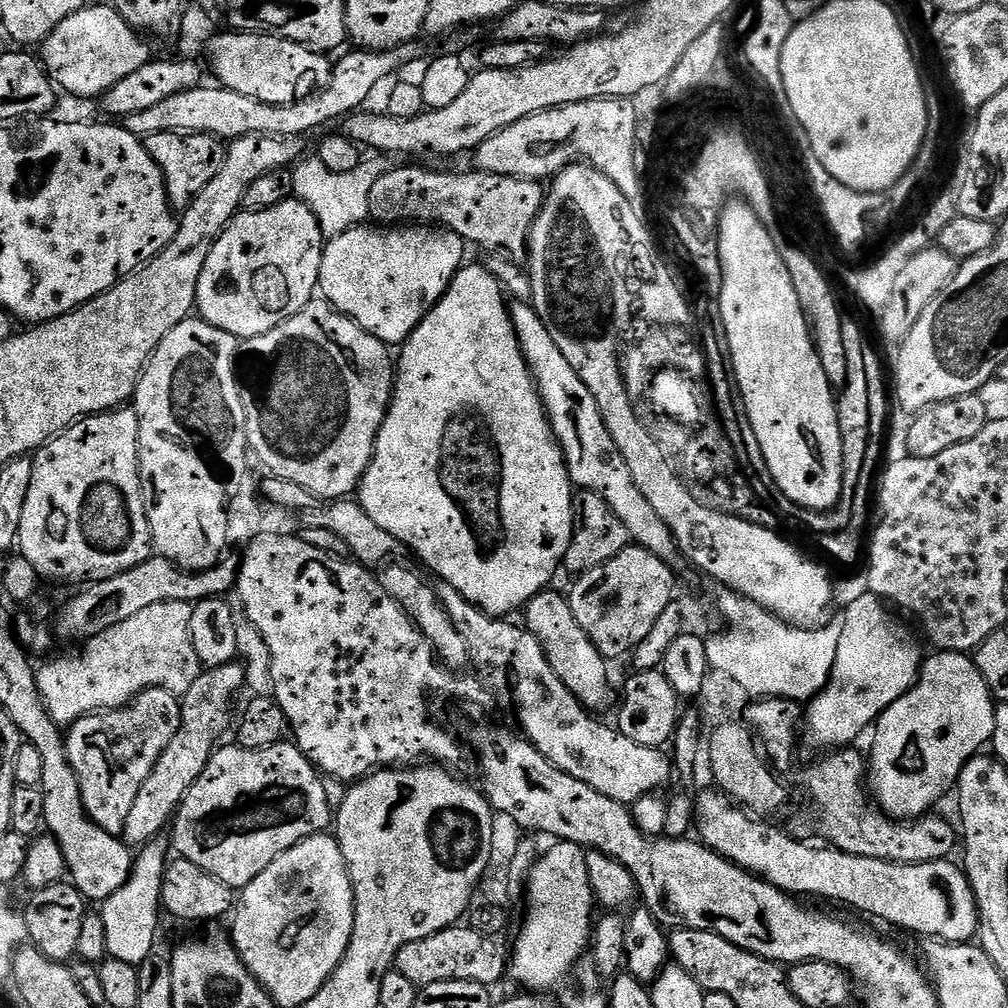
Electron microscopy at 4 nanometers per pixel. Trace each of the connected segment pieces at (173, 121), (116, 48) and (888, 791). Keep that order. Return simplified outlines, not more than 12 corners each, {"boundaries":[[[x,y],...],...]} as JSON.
{"boundaries":[[[419,43],[351,50],[324,88],[267,104],[223,86],[123,117],[141,138],[300,138],[363,109]],[[115,8],[78,10],[38,56],[95,101],[153,59]],[[936,650],[877,718],[867,787],[929,815],[994,734],[975,659]]]}

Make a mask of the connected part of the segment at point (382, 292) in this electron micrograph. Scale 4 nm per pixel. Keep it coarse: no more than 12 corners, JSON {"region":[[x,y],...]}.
{"region":[[443,226],[325,243],[327,303],[400,346],[446,294],[466,241]]}

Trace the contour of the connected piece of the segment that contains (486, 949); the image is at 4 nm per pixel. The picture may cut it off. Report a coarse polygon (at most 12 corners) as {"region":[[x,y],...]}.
{"region":[[471,926],[404,944],[395,971],[418,986],[495,986],[505,953]]}

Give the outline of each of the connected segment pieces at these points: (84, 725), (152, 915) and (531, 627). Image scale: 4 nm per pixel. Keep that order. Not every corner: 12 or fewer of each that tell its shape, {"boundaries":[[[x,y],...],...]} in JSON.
{"boundaries":[[[148,688],[83,716],[64,748],[82,802],[123,837],[178,734],[180,700]],[[169,845],[135,853],[126,886],[103,901],[107,955],[153,955]],[[567,595],[523,609],[562,686],[589,710],[612,696],[609,661],[578,626]]]}

